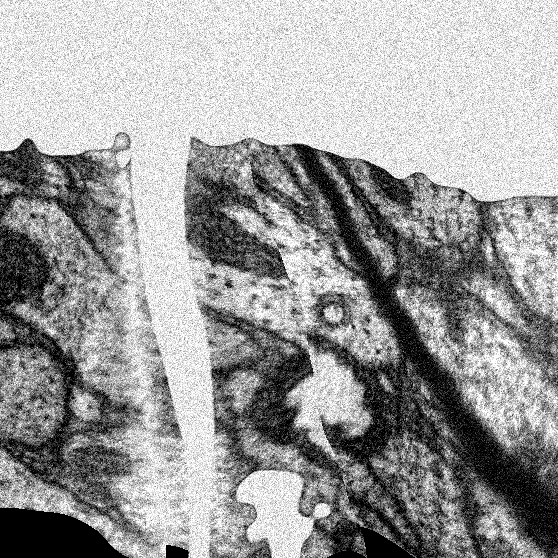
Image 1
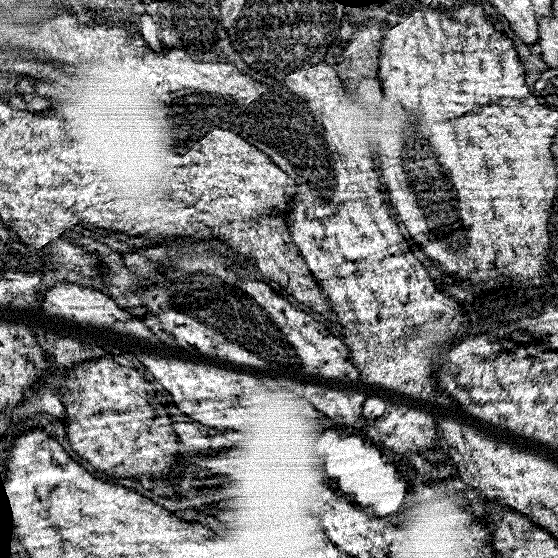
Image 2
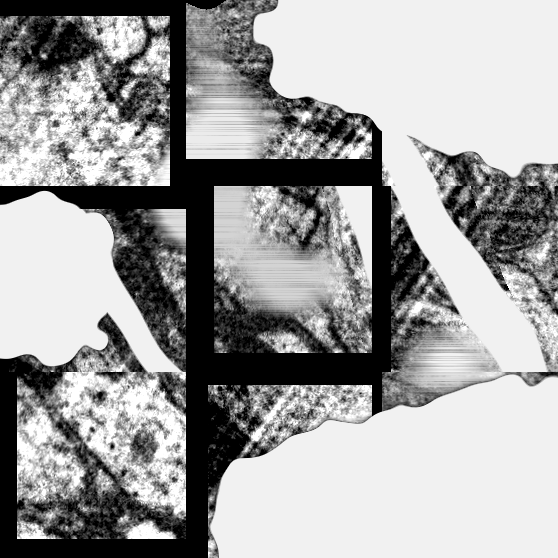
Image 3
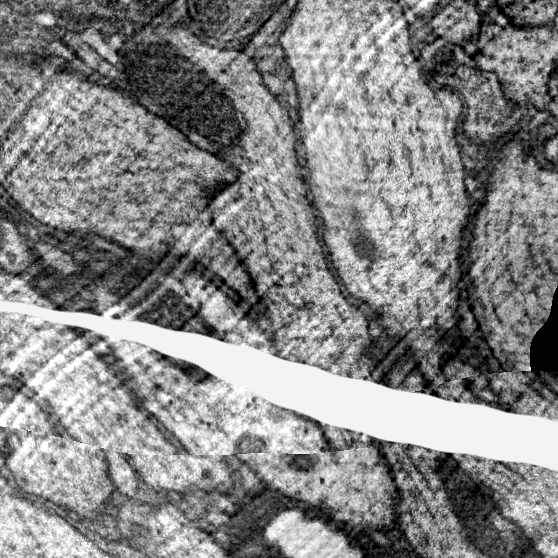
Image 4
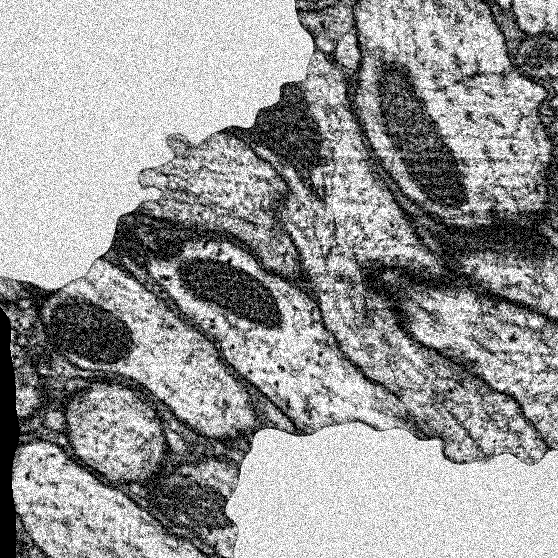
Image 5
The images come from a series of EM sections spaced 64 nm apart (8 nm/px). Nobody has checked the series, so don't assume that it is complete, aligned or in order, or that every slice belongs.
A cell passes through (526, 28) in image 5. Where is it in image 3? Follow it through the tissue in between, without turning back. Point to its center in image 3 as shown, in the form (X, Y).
(159, 59)

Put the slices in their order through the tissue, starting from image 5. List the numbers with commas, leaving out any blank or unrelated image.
5, 2, 1, 4, 3

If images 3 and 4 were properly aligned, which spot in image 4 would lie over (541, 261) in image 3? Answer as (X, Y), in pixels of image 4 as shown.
(266, 51)

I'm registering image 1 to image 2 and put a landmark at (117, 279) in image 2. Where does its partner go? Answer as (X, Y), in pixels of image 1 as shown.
(71, 191)

